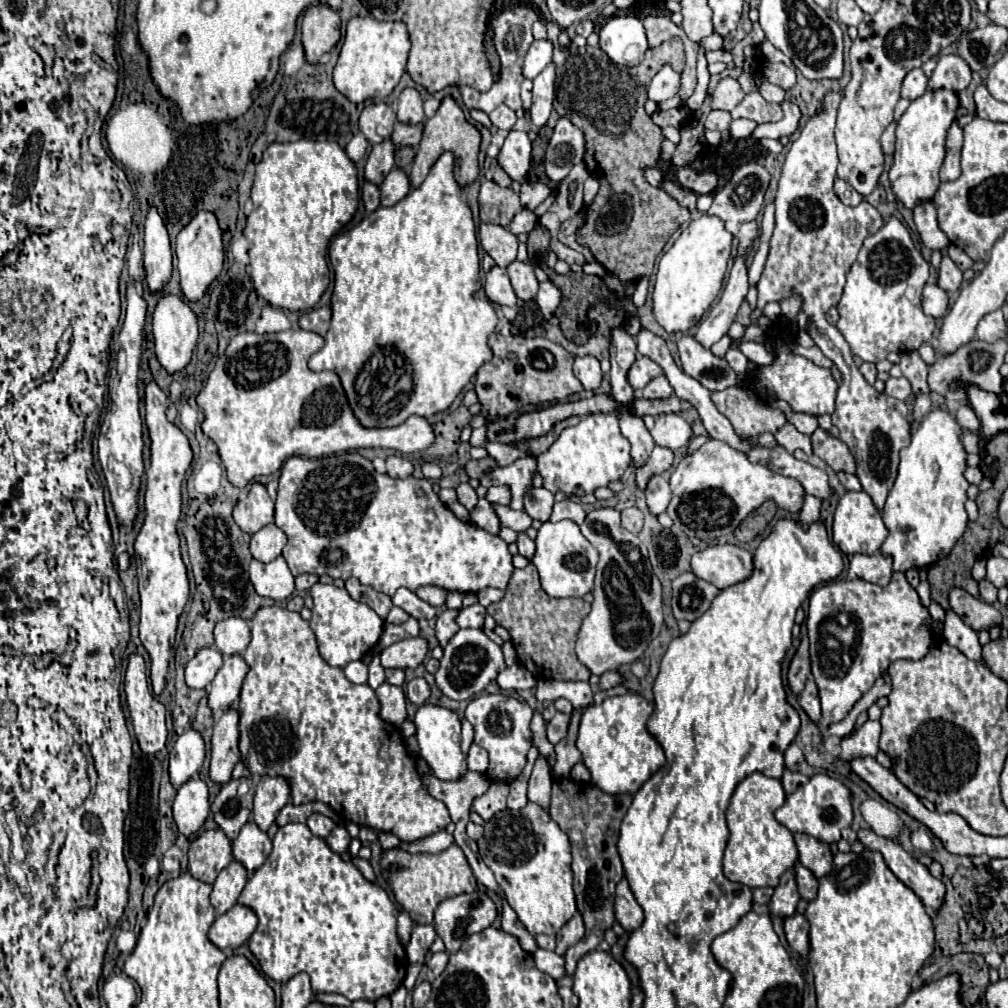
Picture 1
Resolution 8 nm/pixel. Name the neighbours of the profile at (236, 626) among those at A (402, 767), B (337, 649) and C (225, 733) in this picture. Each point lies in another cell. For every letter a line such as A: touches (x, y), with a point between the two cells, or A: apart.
A: touches (249, 640)
B: apart
C: apart

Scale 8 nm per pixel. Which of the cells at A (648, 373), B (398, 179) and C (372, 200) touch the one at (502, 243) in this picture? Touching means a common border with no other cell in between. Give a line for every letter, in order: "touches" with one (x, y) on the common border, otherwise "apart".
A: apart
B: apart
C: apart

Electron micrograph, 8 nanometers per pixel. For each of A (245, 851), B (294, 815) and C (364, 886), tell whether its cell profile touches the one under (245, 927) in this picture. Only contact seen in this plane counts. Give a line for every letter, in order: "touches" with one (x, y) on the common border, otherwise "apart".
A: apart
B: apart
C: touches (253, 913)

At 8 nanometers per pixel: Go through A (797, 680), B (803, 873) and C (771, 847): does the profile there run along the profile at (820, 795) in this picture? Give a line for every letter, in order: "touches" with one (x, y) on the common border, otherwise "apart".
A: apart
B: apart
C: touches (779, 821)

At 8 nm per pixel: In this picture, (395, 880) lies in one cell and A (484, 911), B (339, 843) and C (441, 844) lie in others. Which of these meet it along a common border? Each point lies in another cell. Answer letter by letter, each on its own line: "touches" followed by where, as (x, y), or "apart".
A: touches (449, 897)
B: apart
C: touches (424, 852)

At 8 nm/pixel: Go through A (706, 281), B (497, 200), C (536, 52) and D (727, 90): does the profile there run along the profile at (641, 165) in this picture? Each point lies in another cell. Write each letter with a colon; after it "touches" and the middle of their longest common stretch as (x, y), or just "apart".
A: touches (684, 225)
B: apart
C: touches (552, 52)
D: apart

